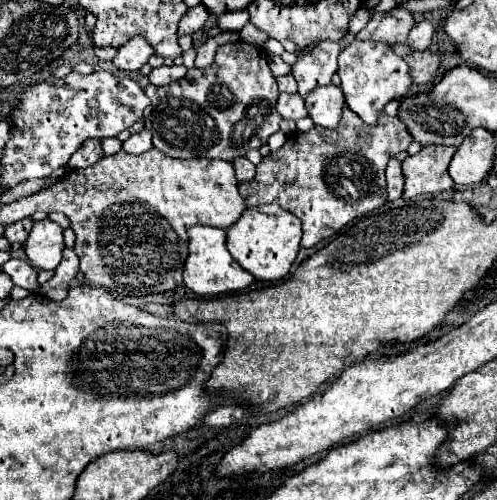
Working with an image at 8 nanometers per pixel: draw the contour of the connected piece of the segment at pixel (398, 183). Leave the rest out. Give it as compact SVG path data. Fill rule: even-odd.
M394 158L390 160L388 168L386 168L386 180L388 180L388 200L398 200L402 196L404 190L404 176L400 170L400 162Z

